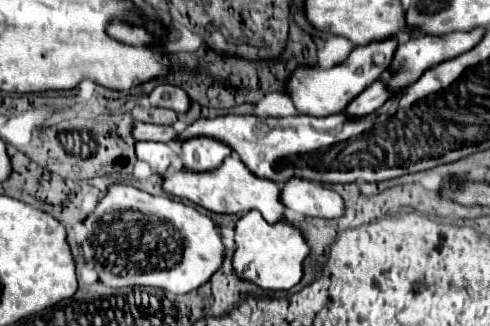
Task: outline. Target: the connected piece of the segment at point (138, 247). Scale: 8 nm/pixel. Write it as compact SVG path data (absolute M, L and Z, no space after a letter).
M122 183L110 185L84 225L88 229L84 257L96 269L100 281L116 289L150 285L172 293L190 293L222 267L226 253L220 247L222 237L212 219L198 213L192 205L168 197L154 197Z

